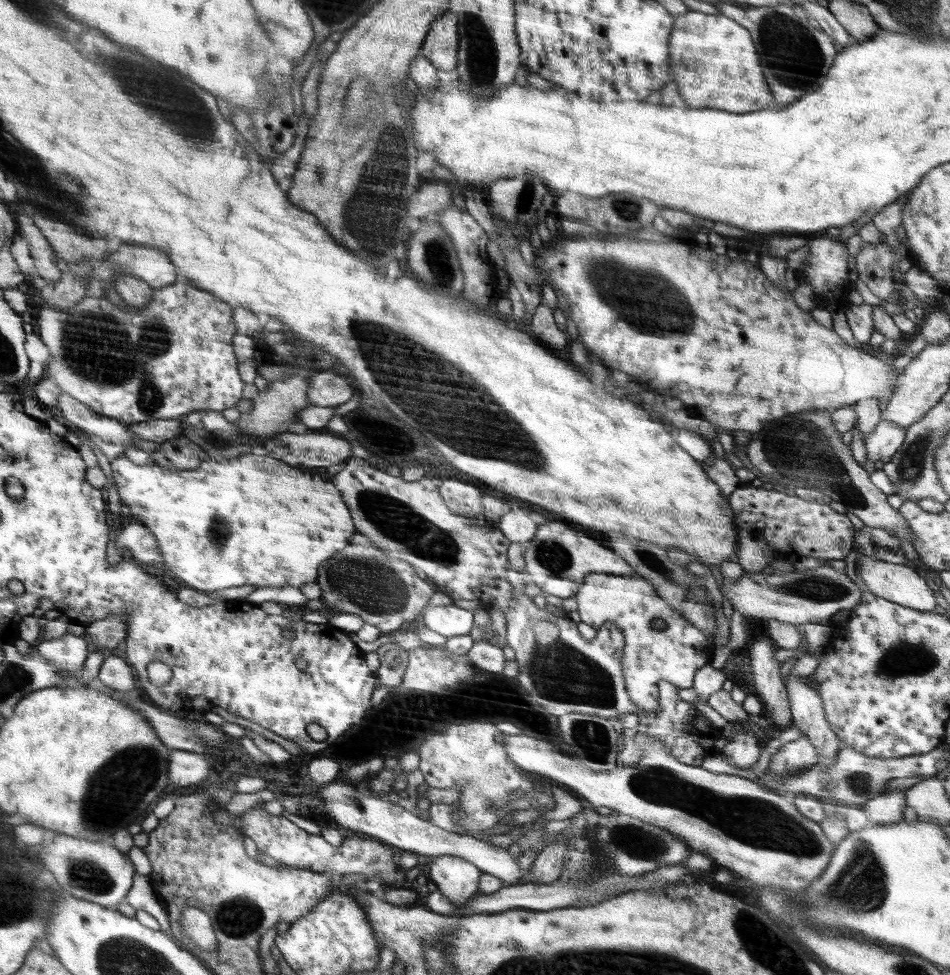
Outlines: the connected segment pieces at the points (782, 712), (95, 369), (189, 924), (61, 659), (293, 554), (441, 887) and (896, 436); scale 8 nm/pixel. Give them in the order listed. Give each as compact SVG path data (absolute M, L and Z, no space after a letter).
M763 633L748 649L748 655L753 670L753 685L763 703L765 717L773 724L789 728L792 726L791 706L780 673L782 663L774 659L773 654L777 650L775 642Z
M181 279L180 282L174 282L171 285L154 289L152 301L142 308L134 308L132 306L120 307L112 304L106 296L99 298L85 296L83 299L80 299L80 302L67 309L59 309L54 305L50 305L50 302L45 302L45 305L42 305L40 309L40 316L38 316L38 330L40 330L42 342L48 346L51 354L50 360L47 362L48 378L54 380L61 390L67 392L72 398L94 409L94 412L121 420L126 424L182 417L194 411L221 412L226 410L226 408L234 407L234 404L242 396L242 380L240 380L240 374L238 374L238 360L236 360L234 350L232 350L232 338L236 334L237 327L234 326L233 313L234 308L224 299L218 298L210 291L198 288L198 286L190 281Z
M188 907L181 912L178 922L181 924L186 938L189 938L198 948L202 950L217 949L219 942L212 919L203 910L198 907Z
M68 633L60 638L45 640L34 650L60 670L78 671L88 656L88 644L84 637Z
M246 453L236 458L224 459L217 461L208 459L201 462L197 466L198 470L182 470L182 472L170 472L170 470L162 470L162 467L152 465L138 465L121 454L116 460L111 462L112 474L120 501L132 513L134 520L144 524L158 541L158 549L165 566L167 566L176 580L182 580L184 584L188 584L190 588L196 590L204 590L204 592L214 592L214 590L222 590L232 586L244 586L244 584L252 584L256 588L264 588L265 586L293 586L300 588L303 584L312 584L317 582L318 572L325 563L324 560L332 559L336 556L336 552L340 553L347 545L350 544L350 538L354 536L354 524L350 520L349 508L342 502L340 492L334 488L334 484L330 484L322 480L322 476L318 476L318 472L314 476L310 476L310 471L305 473L297 467L286 464L283 460L272 458L270 455L258 455Z
M444 855L434 857L430 881L455 906L467 904L479 894L478 883L484 873L464 858Z
M889 420L880 421L865 438L867 460L887 463L902 446L906 429L907 427Z

